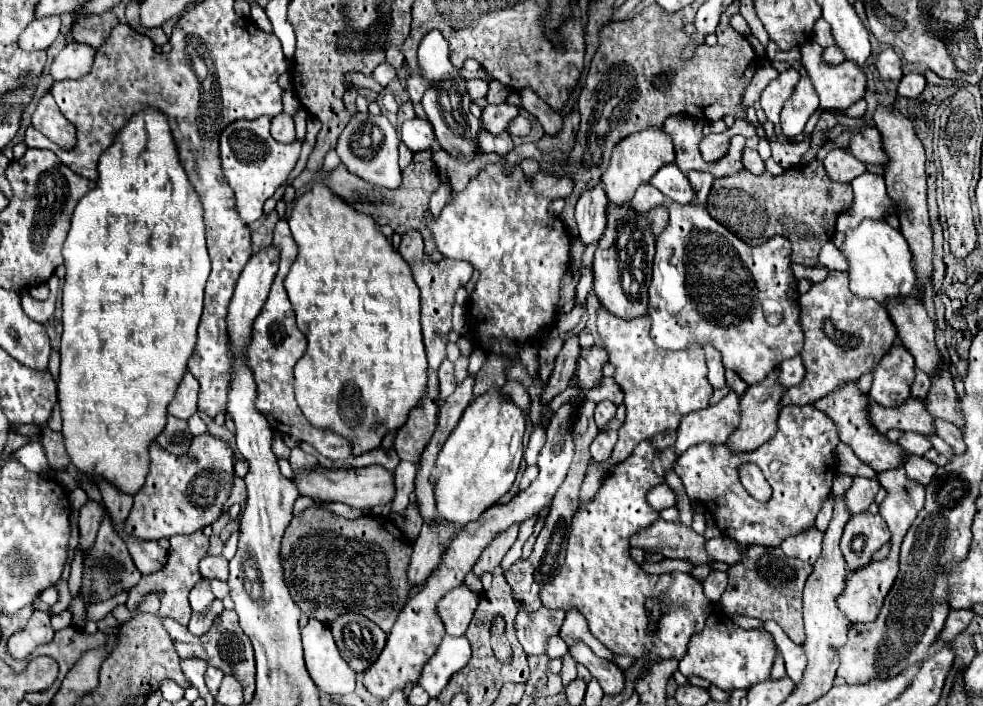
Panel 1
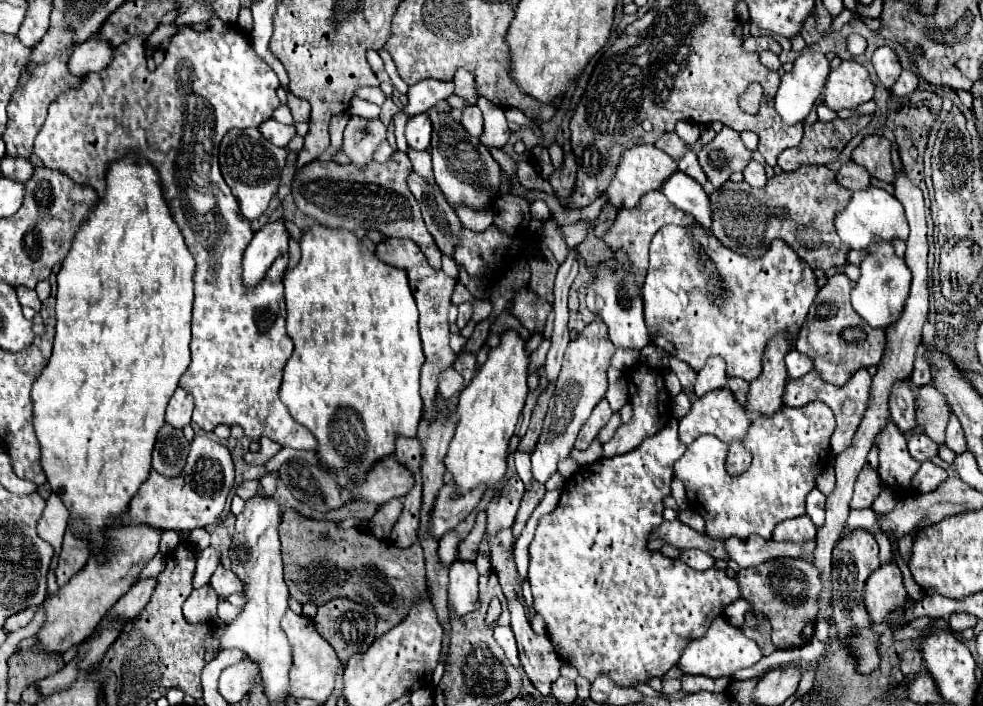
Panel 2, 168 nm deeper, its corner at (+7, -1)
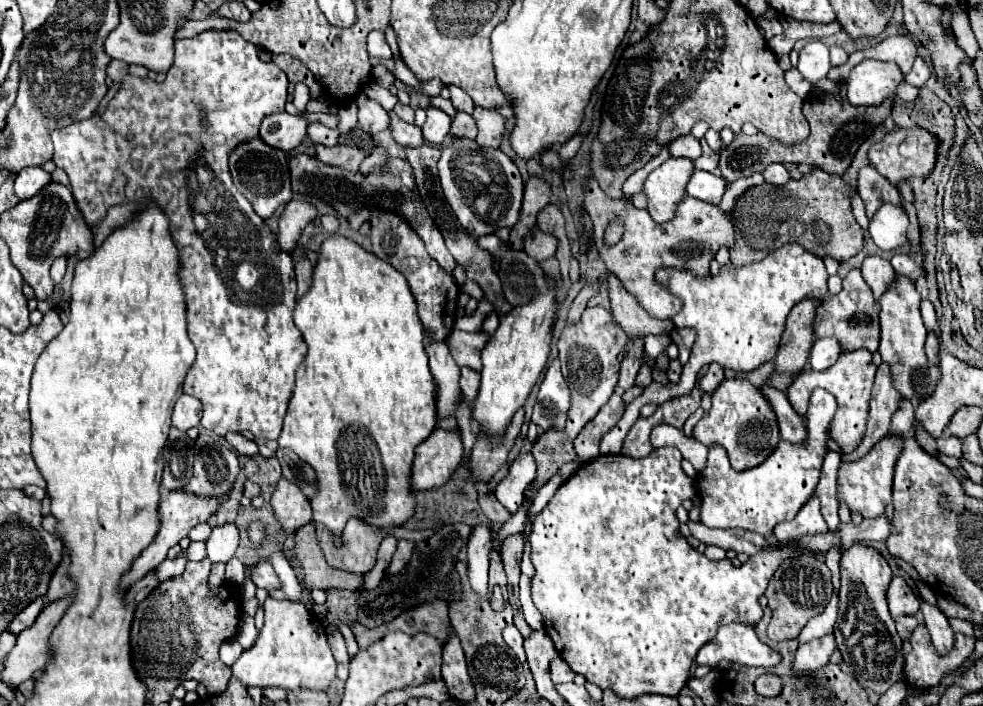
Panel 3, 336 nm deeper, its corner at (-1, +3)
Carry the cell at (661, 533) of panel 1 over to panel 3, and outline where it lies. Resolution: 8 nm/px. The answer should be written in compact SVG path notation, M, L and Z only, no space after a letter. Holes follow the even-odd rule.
M688 521L692 535L702 541L704 545L716 545L722 549L734 549L736 553L746 553L754 555L762 551L766 545L764 535L752 533L752 531L742 531L742 529L708 529L704 523L692 523Z

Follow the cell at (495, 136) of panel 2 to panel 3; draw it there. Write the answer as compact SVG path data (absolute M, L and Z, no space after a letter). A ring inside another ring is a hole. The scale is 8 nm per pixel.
M474 107L472 115L478 123L476 143L480 147L500 147L506 131L506 119L498 111L482 109L482 107Z

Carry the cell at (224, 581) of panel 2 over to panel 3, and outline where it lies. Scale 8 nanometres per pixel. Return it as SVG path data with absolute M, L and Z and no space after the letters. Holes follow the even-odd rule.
M260 561L256 565L256 571L252 575L252 581L256 583L256 587L266 589L266 591L280 589L280 581L278 581L278 577L276 577L276 573L274 573L274 569L272 569L272 565L268 561Z

